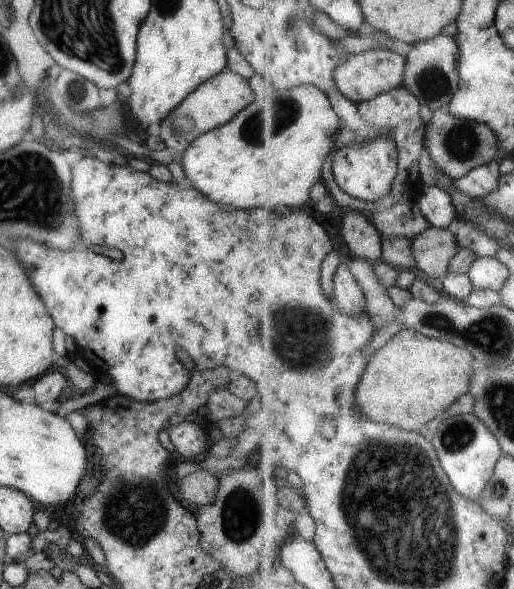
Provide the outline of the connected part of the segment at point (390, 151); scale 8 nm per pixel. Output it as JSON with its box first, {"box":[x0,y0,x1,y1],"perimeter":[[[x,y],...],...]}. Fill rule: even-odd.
{"box":[330,137,399,203],"perimeter":[[[378,137],[369,143],[339,146],[330,156],[336,182],[348,194],[357,199],[373,203],[380,201],[390,192],[390,185],[396,178],[399,167],[399,152],[396,143],[391,137]]]}

